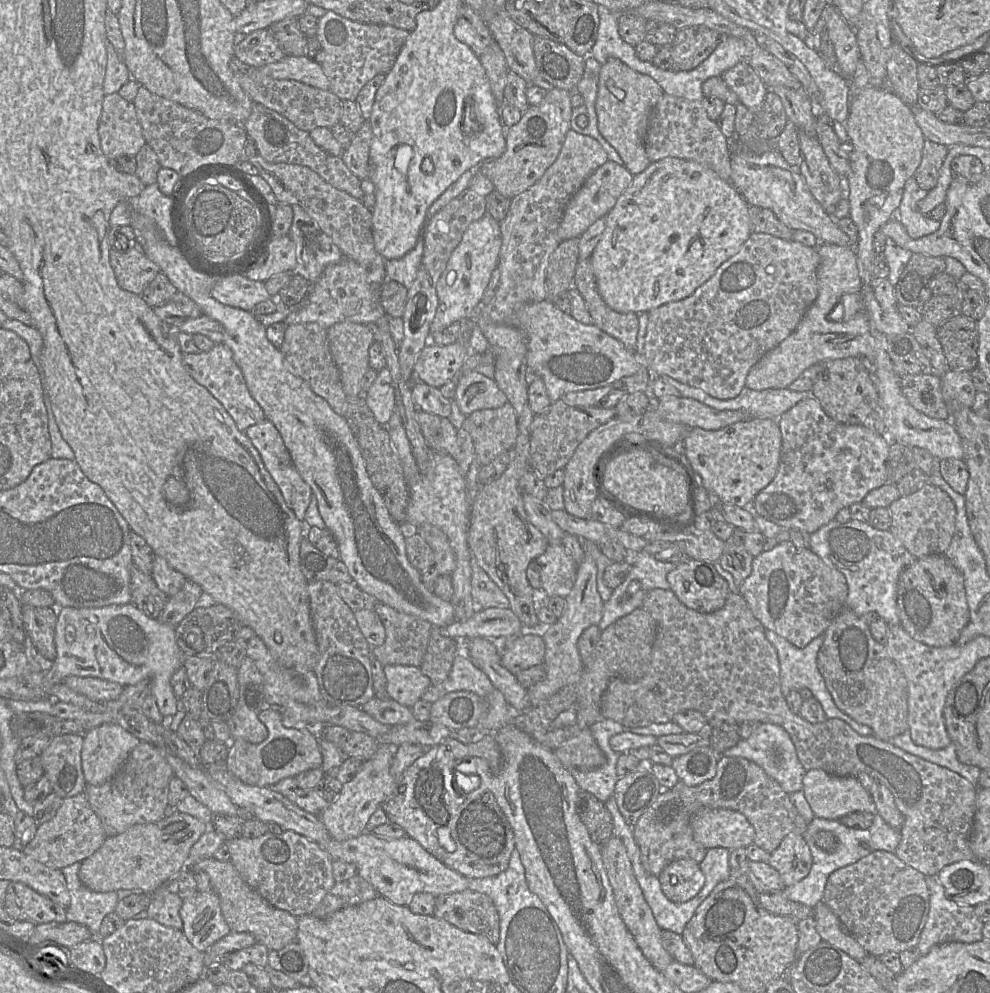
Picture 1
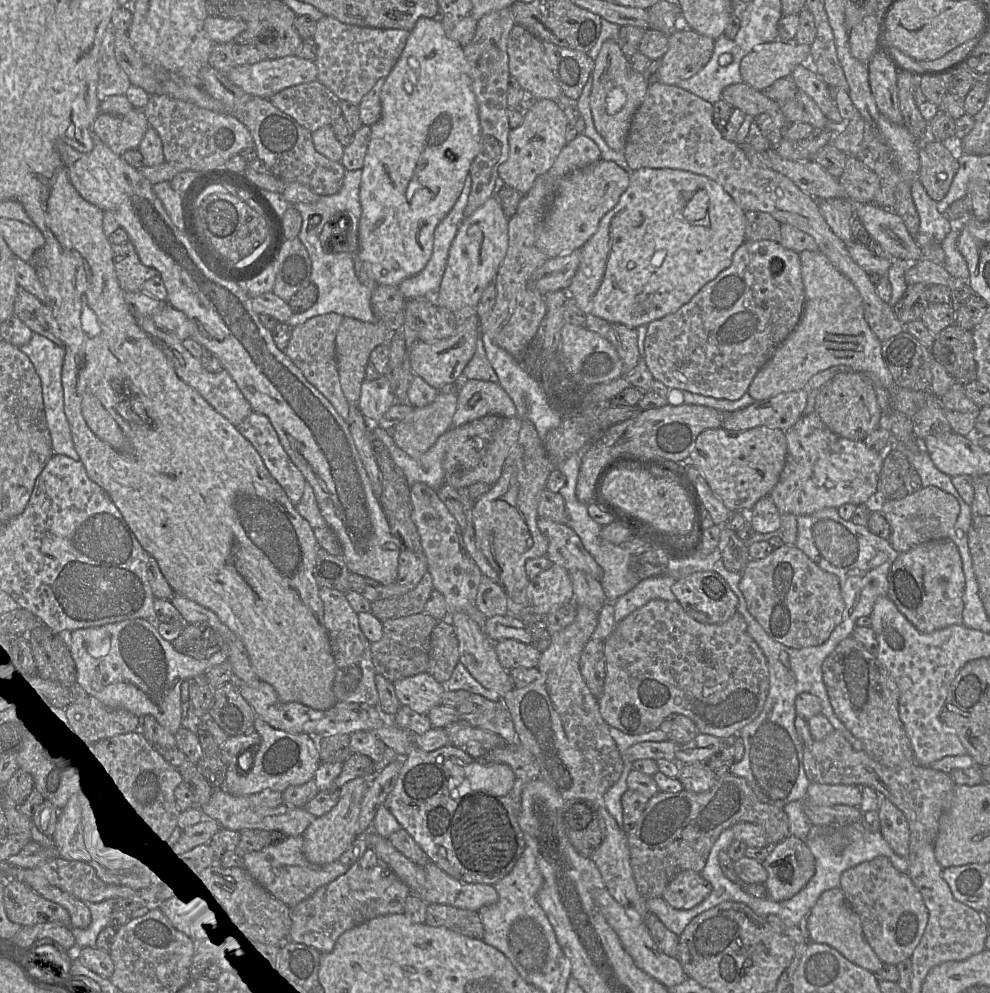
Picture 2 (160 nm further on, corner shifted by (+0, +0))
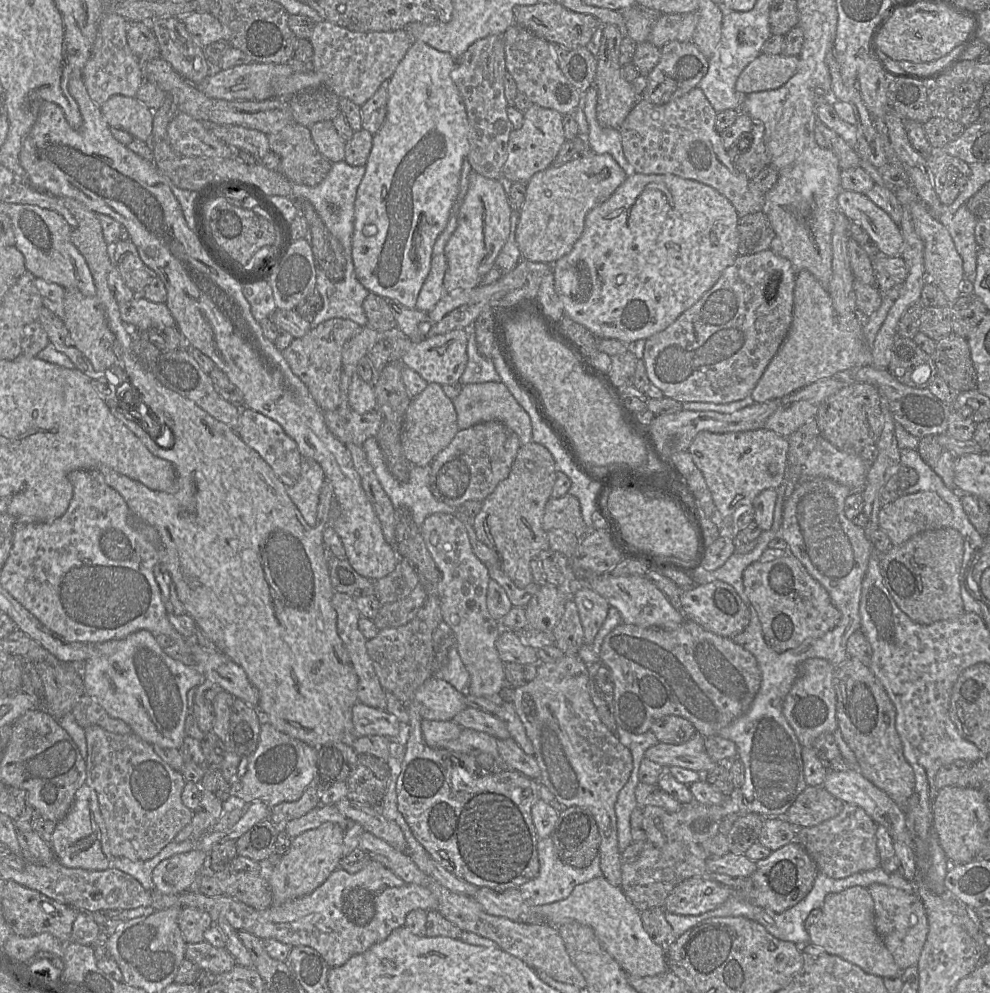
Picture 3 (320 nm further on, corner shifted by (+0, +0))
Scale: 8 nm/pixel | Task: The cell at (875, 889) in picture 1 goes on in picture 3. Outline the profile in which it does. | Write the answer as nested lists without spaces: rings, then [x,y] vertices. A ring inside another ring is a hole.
[[[874,883],[868,888],[874,903],[875,928],[900,970],[916,966],[928,934],[924,905],[917,893]]]

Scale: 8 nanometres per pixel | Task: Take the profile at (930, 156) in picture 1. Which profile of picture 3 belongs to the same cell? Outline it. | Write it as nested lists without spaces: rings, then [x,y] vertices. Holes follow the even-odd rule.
[[[932,149],[926,161],[940,202],[945,206],[950,205],[970,178],[969,164],[944,152],[943,149]]]

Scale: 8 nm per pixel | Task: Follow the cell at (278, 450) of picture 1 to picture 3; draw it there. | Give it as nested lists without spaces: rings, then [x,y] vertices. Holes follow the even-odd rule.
[[[243,407],[239,414],[237,434],[246,445],[260,455],[285,486],[293,486],[297,482],[302,456],[296,442],[285,433],[277,422],[250,408]]]

